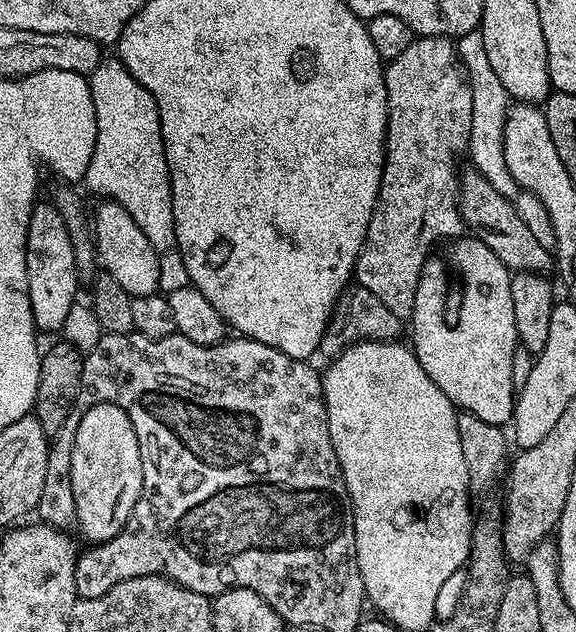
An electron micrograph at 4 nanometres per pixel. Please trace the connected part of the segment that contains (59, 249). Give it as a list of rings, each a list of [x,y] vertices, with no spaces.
[[[40,201],[32,208],[26,237],[26,277],[32,319],[36,322],[37,332],[63,332],[66,317],[77,302],[78,272],[74,261],[74,245],[70,245],[70,233],[66,233],[66,221],[62,221],[58,209],[51,202]]]

